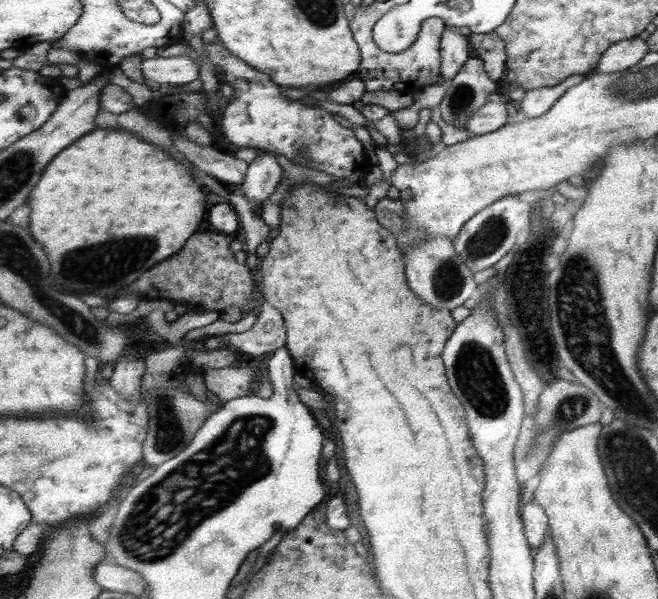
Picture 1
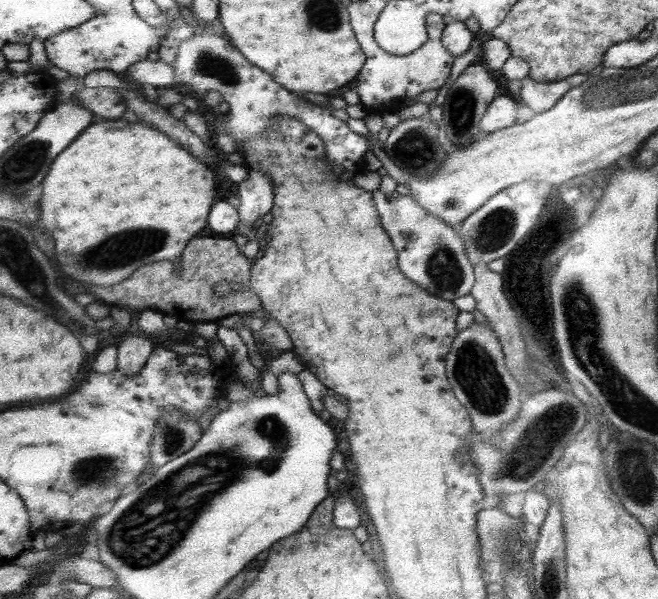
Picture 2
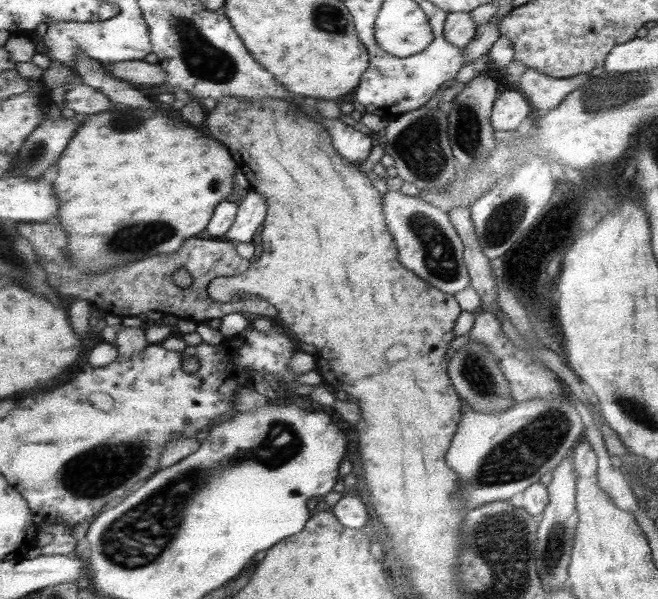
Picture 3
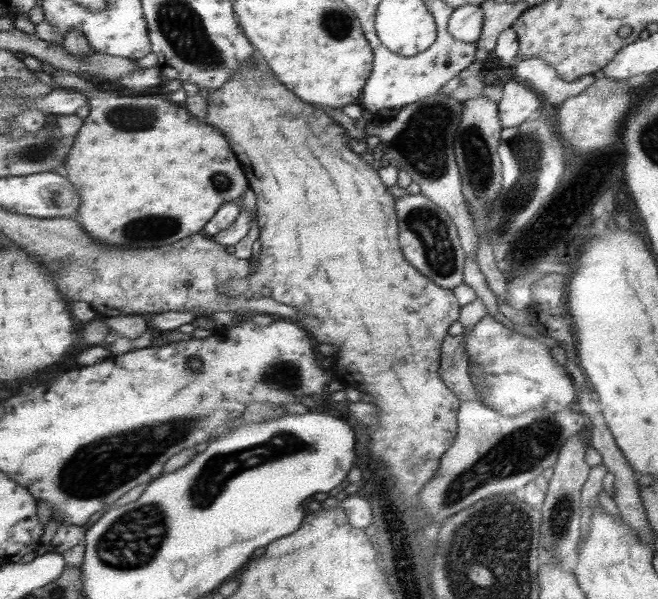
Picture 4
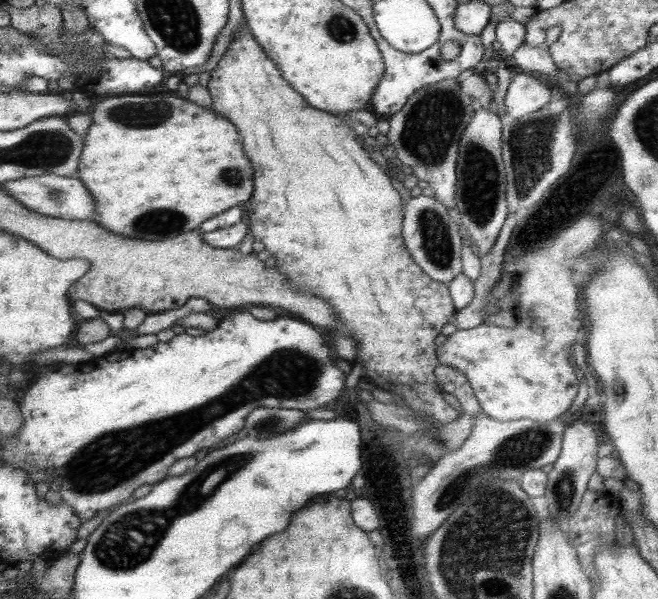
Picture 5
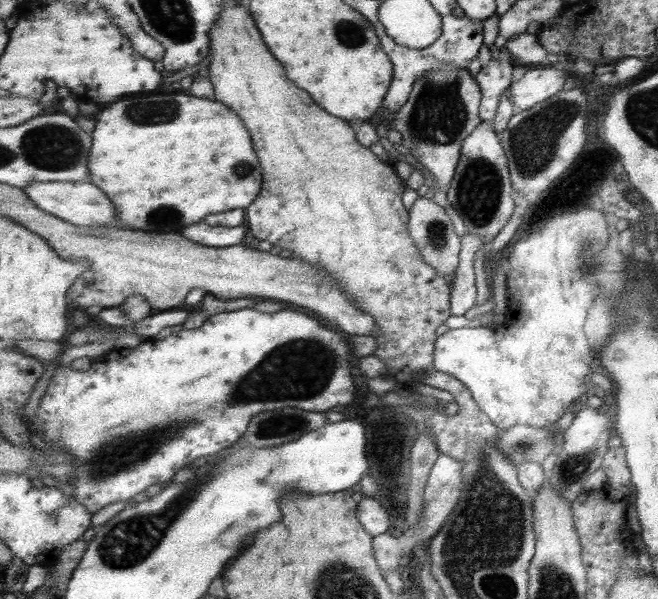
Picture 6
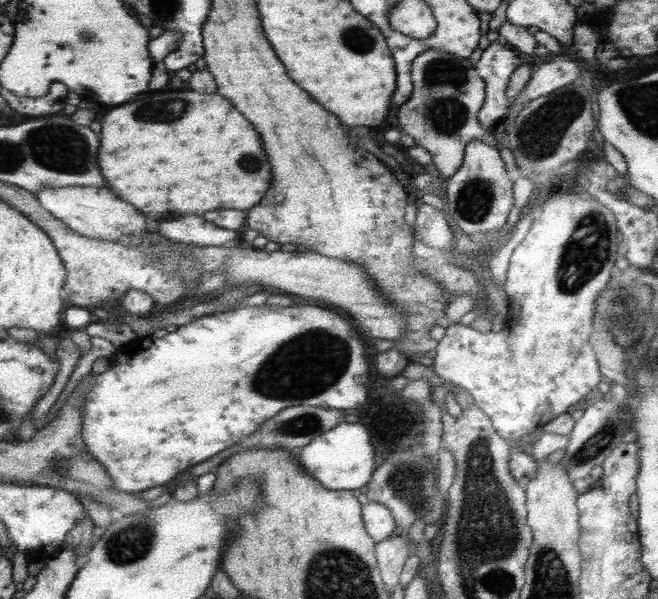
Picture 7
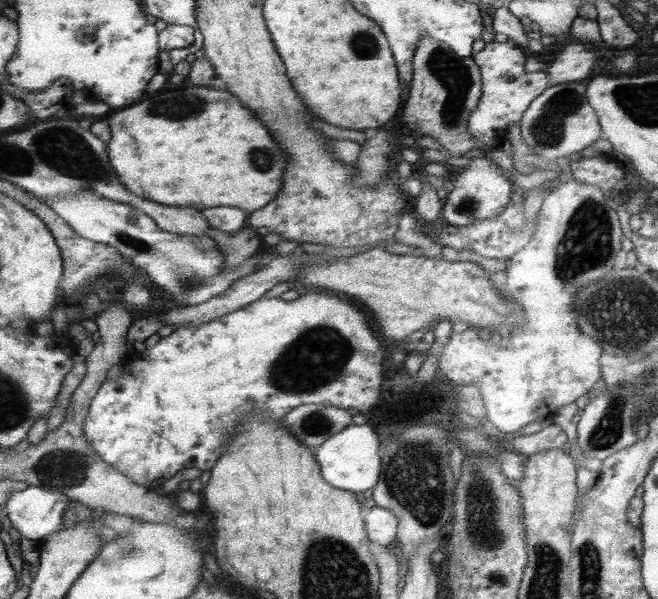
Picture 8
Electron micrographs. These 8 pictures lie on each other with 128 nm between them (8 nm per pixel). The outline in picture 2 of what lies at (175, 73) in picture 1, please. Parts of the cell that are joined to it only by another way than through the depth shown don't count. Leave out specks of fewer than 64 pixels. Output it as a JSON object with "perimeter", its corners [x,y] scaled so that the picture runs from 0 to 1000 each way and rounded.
{"perimeter":[[[220,98],[201,107],[188,127],[207,139],[229,140],[236,147],[257,145],[269,137],[266,115],[243,98],[239,102]]]}

